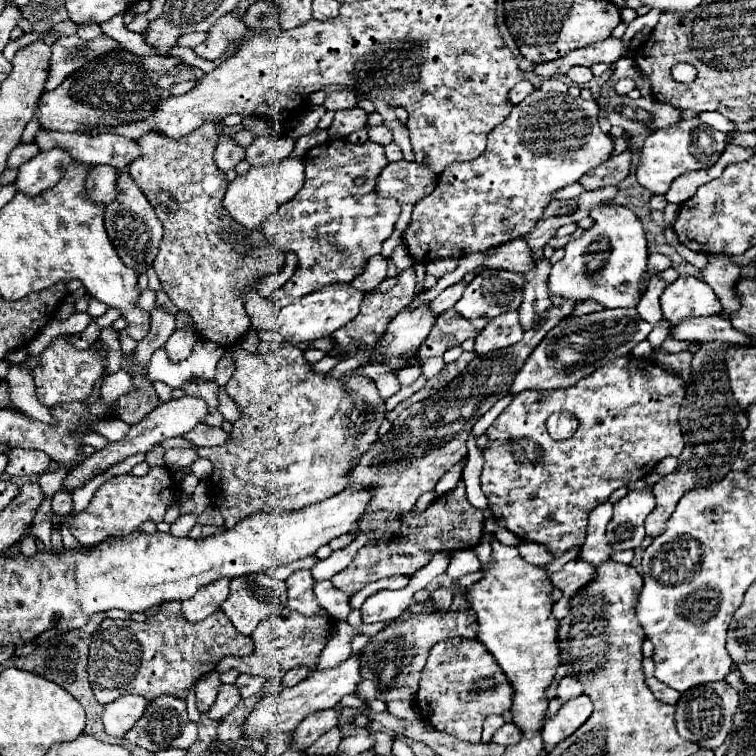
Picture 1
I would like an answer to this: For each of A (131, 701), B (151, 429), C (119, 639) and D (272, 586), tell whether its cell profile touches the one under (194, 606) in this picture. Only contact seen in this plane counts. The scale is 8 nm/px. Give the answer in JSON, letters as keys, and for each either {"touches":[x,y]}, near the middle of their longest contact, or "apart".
{"A":"apart","B":"apart","C":{"touches":[194,622]},"D":{"touches":[227,596]}}

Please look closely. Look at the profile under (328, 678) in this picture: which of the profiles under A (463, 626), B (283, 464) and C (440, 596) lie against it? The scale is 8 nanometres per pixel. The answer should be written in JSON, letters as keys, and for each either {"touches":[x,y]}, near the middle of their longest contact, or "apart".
{"A":{"touches":[360,671]},"B":"apart","C":"apart"}

